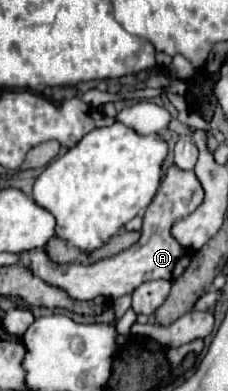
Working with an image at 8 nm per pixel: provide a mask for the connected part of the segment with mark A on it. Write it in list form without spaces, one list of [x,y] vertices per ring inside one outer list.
[[[169,165],[165,169],[165,175],[159,183],[159,189],[157,189],[153,201],[149,203],[149,207],[143,215],[143,235],[131,249],[117,253],[113,257],[101,259],[93,265],[79,265],[79,263],[57,265],[47,257],[47,251],[43,251],[43,249],[23,251],[19,257],[23,259],[23,265],[29,265],[33,275],[37,275],[45,285],[63,289],[71,299],[79,299],[79,301],[89,301],[89,299],[97,299],[97,297],[117,299],[121,295],[135,291],[145,281],[151,281],[151,279],[175,281],[185,271],[185,267],[191,261],[191,253],[173,239],[171,225],[177,219],[193,213],[201,201],[203,201],[203,189],[201,189],[195,173],[179,169],[177,165]]]

